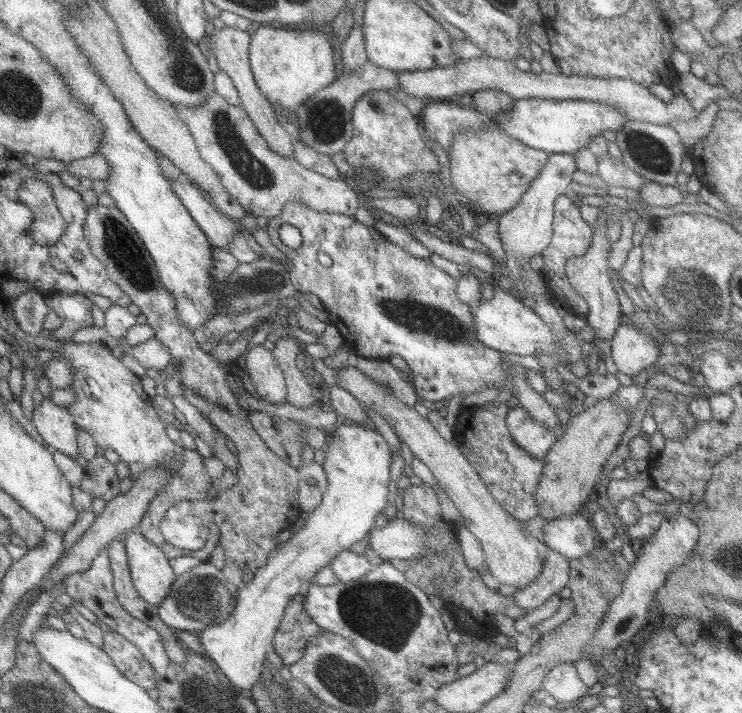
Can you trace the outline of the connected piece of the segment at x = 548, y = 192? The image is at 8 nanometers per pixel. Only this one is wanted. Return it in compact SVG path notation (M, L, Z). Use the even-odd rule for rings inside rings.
M548 154L539 175L529 184L519 203L503 215L498 216L497 234L505 254L503 268L508 277L513 280L514 288L520 297L525 298L524 288L520 283L521 266L525 262L529 263L531 257L540 255L549 245L552 232L552 207L554 201L569 189L569 183L572 182L571 176L576 170L574 160L575 157L572 154Z

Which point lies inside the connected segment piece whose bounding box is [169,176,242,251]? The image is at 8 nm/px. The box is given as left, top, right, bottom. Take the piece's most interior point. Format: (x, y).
(218, 230)

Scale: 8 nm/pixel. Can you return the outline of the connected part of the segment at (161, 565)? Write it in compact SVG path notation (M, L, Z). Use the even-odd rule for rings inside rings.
M127 532L121 540L135 592L149 606L159 606L175 577L167 563L168 558L143 535Z

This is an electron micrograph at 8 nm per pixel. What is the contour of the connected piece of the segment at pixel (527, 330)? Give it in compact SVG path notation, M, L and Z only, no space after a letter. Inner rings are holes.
M499 287L494 288L492 298L481 300L477 306L471 306L471 318L475 328L475 338L483 346L498 350L501 354L515 356L534 356L542 352L553 357L553 336L549 328L535 316L530 307L523 305L511 294L505 293Z

